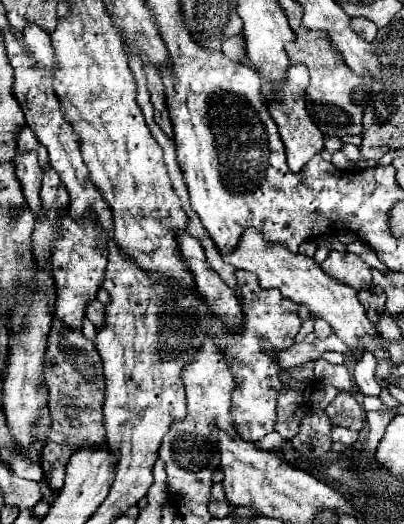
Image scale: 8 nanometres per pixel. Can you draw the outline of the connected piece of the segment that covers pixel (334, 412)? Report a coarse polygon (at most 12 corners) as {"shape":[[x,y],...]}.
{"shape":[[345,390],[325,408],[333,426],[365,426],[359,398]]}

